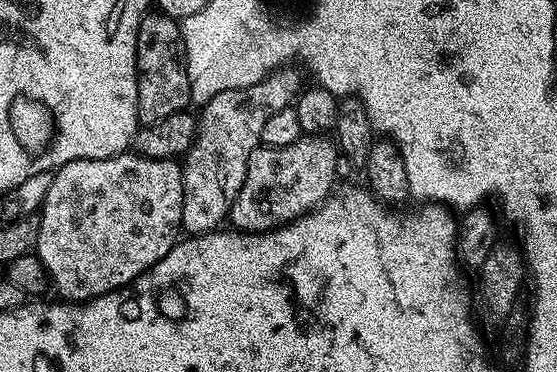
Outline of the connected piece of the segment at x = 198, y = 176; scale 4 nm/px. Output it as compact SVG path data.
M292 68L276 69L251 87L220 92L202 106L198 114L197 135L185 154L183 175L182 228L191 235L214 232L228 218L247 173L247 160L261 145L263 126L275 111L294 104L299 93Z

